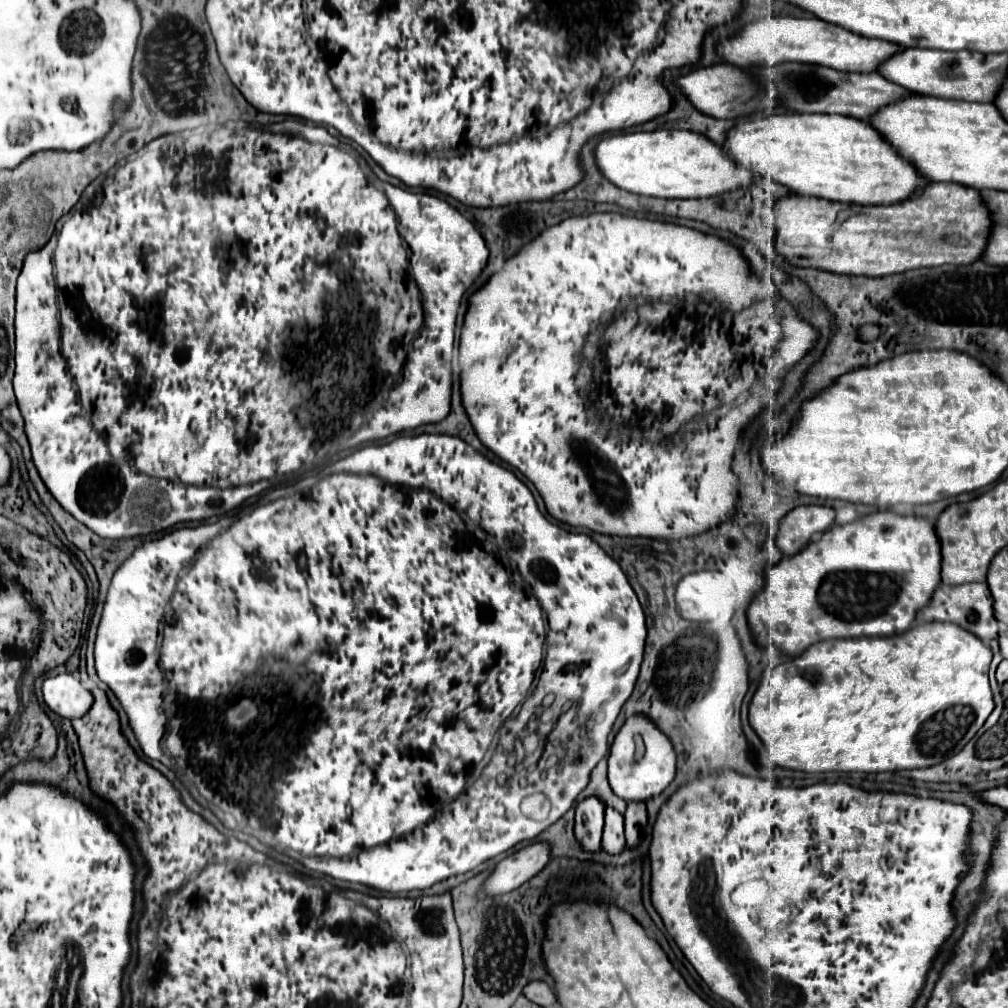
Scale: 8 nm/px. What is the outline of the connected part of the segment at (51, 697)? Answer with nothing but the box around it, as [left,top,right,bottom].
[42,672,94,718]

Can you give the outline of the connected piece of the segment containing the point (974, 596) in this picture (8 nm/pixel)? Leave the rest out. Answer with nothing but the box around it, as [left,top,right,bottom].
[918,582,998,642]

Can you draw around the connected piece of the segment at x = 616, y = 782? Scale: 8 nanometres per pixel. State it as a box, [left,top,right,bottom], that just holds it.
[608,716,676,802]

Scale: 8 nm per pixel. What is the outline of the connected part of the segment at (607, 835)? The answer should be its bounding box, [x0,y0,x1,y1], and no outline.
[602,808,626,856]

